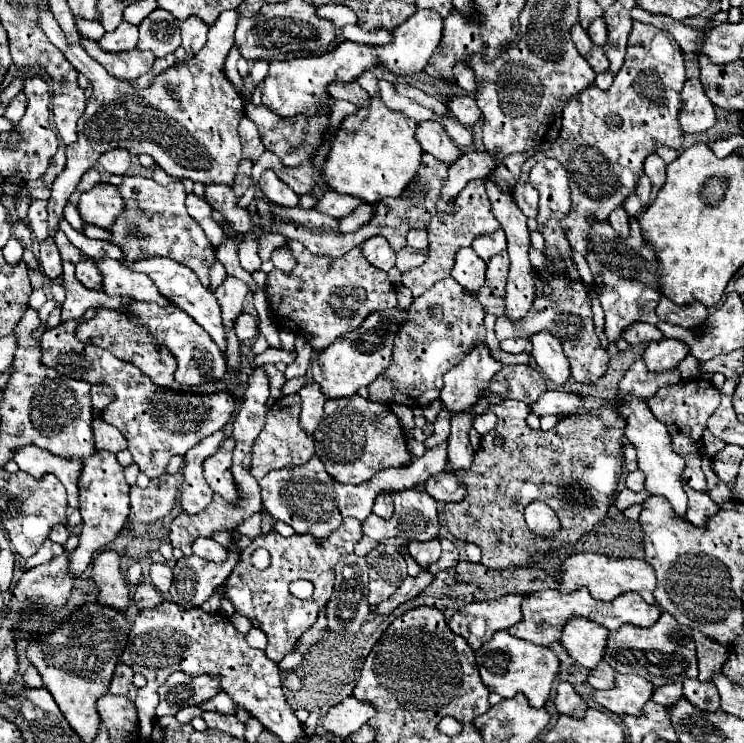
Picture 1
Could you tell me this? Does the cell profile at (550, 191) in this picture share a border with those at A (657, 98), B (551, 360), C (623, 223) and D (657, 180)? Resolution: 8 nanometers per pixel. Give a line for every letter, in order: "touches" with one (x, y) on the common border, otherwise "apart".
A: touches (539, 193)
B: touches (560, 345)
C: apart
D: apart

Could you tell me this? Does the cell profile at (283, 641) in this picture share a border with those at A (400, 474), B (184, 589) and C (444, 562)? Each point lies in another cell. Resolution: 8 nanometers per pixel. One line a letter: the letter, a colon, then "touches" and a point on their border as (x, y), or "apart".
A: touches (332, 532)
B: touches (232, 568)
C: apart

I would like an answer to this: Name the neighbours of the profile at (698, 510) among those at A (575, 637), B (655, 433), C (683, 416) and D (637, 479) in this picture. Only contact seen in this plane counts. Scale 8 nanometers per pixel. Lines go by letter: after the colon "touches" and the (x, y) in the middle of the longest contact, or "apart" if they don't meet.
A: apart
B: touches (687, 498)
C: touches (694, 489)
D: apart

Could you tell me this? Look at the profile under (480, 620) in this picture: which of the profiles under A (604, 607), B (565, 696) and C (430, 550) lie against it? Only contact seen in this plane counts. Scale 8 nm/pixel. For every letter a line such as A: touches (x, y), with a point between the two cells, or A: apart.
A: touches (522, 613)
B: apart
C: apart

